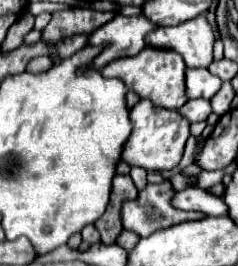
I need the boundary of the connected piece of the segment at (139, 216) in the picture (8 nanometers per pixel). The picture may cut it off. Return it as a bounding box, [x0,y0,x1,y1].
[122,181,204,237]

